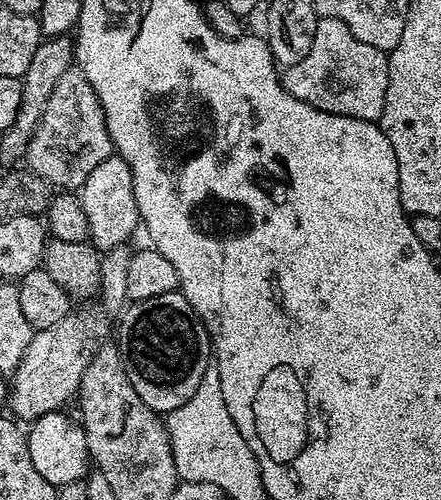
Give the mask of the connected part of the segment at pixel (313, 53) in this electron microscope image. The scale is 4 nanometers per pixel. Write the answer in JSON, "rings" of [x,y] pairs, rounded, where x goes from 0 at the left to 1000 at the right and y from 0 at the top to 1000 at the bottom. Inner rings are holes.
{"rings":[[[726,34],[701,110],[692,110],[683,126],[649,132],[637,160],[655,190],[728,222],[857,244],[873,214],[873,182],[882,174],[878,116],[871,100],[819,86],[773,38]]]}

